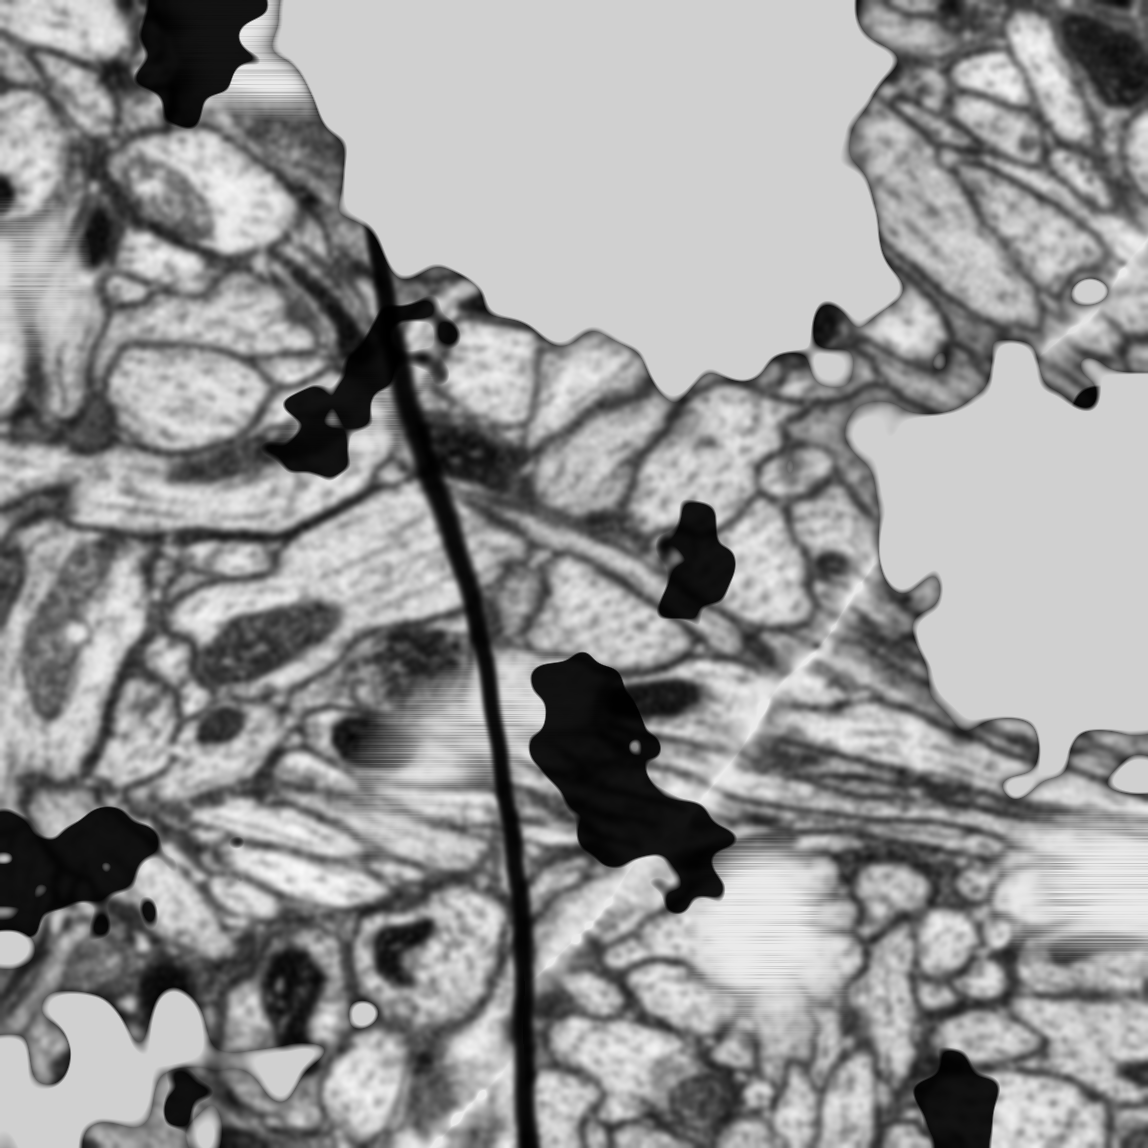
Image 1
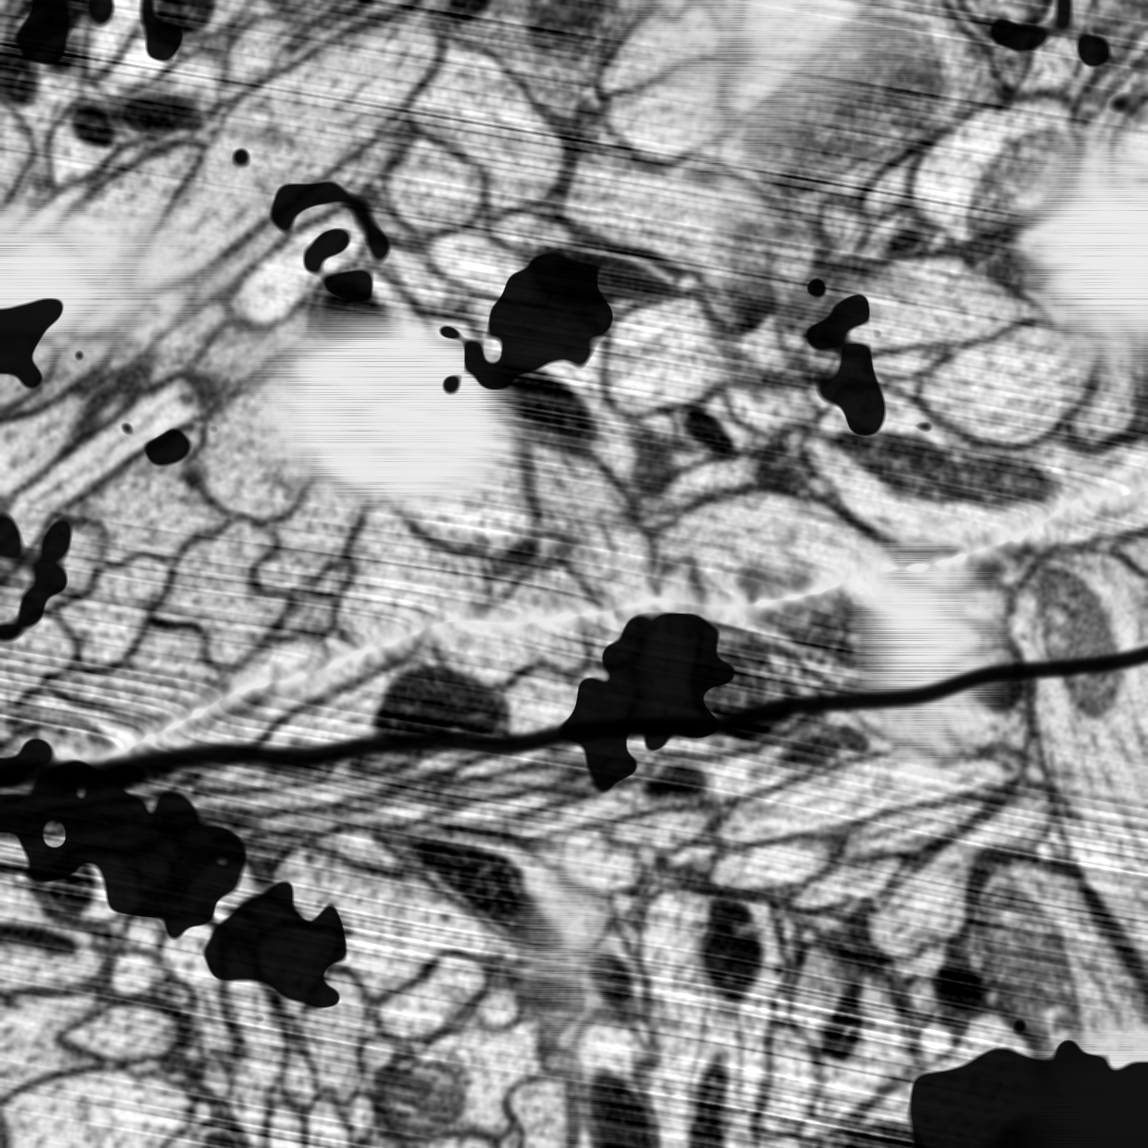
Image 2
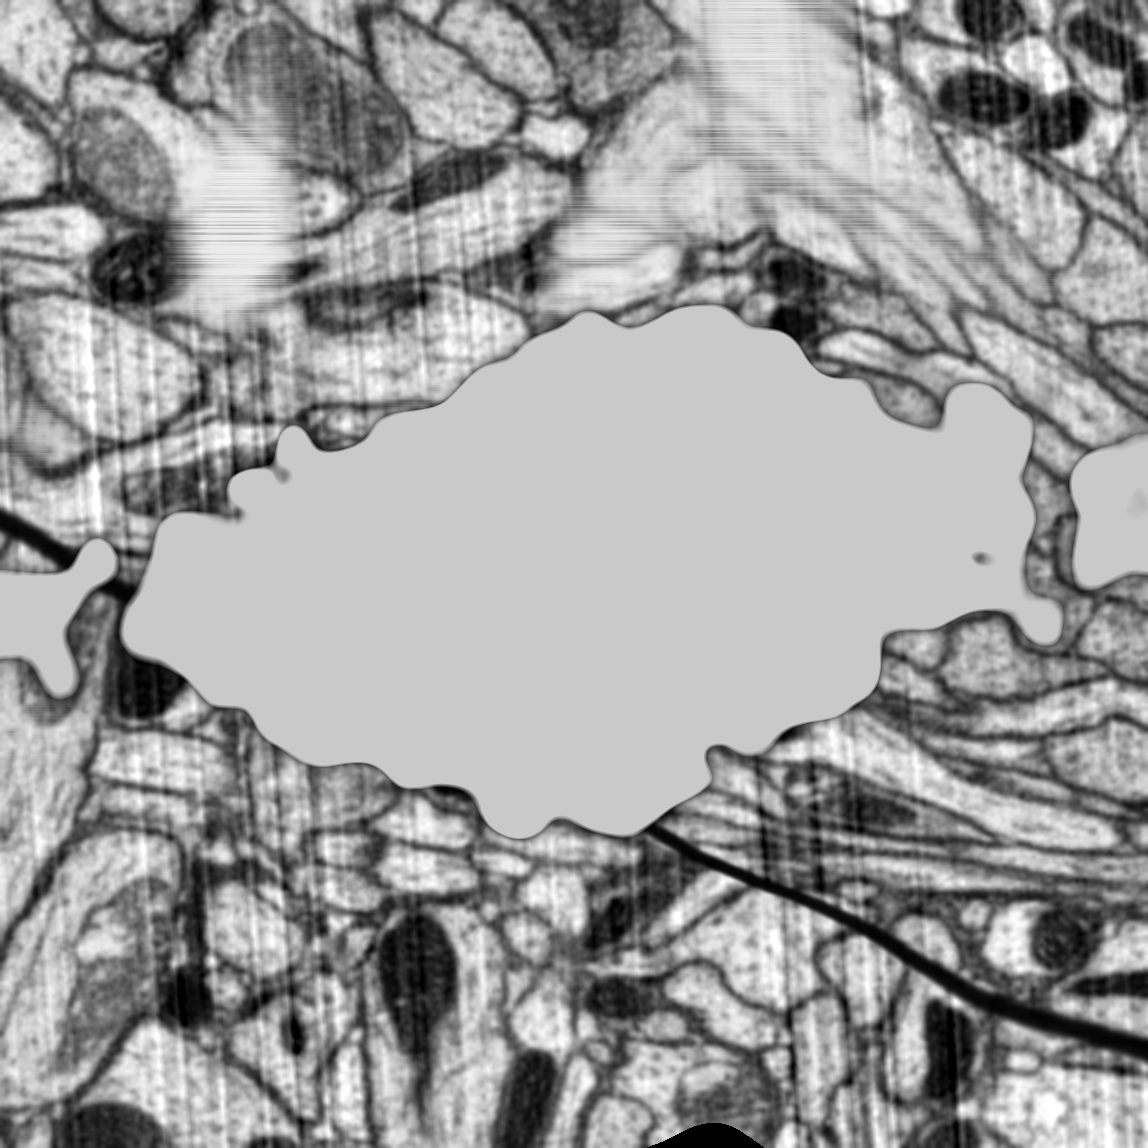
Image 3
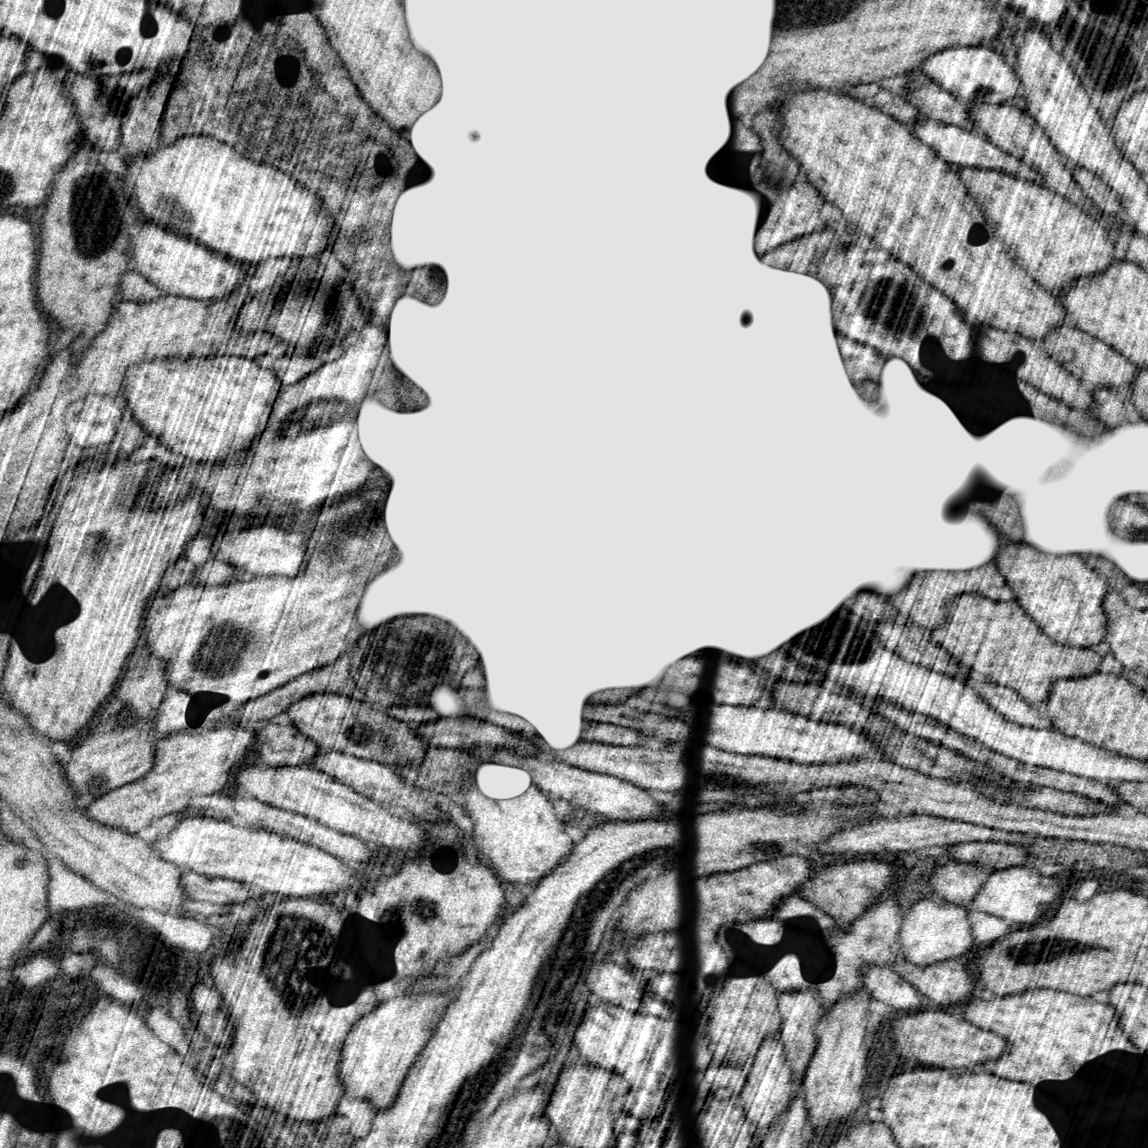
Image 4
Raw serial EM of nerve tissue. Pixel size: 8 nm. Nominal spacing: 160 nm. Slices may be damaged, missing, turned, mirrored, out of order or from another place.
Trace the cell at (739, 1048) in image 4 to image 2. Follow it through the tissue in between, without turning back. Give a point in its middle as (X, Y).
(330, 1037)

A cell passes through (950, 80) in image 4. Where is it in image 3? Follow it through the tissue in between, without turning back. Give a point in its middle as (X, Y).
(1031, 59)

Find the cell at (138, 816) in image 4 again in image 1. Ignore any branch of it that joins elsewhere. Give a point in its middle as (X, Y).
(225, 743)

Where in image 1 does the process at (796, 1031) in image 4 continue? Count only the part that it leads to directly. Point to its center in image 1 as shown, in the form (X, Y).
(828, 1046)

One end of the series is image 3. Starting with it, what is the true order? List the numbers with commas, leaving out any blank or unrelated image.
3, 2, 1, 4

